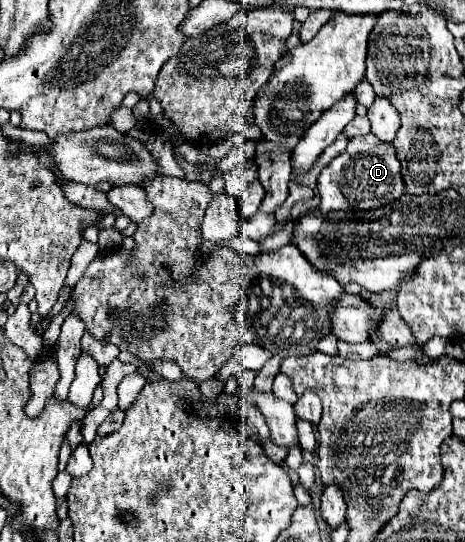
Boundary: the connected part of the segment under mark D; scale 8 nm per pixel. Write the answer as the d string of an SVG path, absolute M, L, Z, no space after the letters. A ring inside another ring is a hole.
M373 133L365 137L349 139L347 149L341 155L333 157L333 161L327 167L323 167L317 179L317 187L321 197L319 211L323 215L337 209L341 211L377 209L393 199L399 199L407 189L401 175L401 161L395 153L395 145L379 141ZM341 177L343 177L343 183L341 183Z

